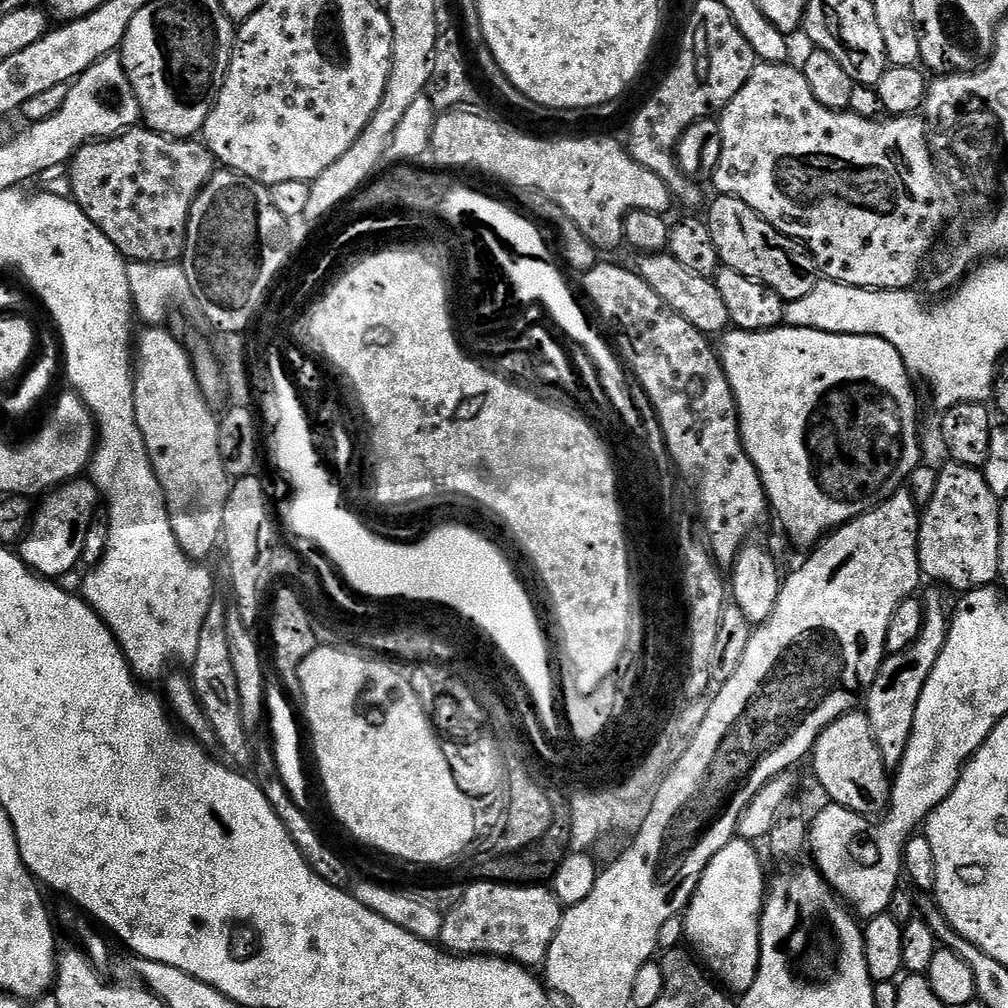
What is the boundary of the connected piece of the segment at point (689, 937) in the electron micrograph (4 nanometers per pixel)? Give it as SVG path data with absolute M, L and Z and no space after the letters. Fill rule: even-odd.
M739 838L722 846L710 858L682 916L687 943L693 949L700 948L699 955L702 960L704 955L707 971L732 994L748 992L754 986L754 978L758 978L760 915L766 899L766 876L764 880L764 864L756 848L755 843Z

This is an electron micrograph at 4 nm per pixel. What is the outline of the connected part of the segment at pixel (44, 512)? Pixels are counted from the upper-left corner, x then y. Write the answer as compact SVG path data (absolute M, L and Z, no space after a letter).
M88 478L69 480L67 484L47 493L35 509L27 536L18 544L18 555L37 576L55 578L81 563L82 542L86 530L97 517L96 503L102 497L95 484Z

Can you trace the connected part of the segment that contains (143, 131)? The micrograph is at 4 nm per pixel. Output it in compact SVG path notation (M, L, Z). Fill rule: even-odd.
M137 126L127 132L121 132L106 140L83 144L67 165L68 184L72 187L71 199L76 205L114 242L125 261L137 260L140 266L159 264L164 248L183 249L188 236L188 219L196 195L212 177L214 157L208 145L196 138L174 140L171 136L162 136L144 126Z

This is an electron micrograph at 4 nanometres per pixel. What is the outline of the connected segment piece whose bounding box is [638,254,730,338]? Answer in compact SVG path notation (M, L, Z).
M644 254L639 259L640 277L646 282L646 286L650 286L650 290L654 290L654 294L658 294L658 298L662 298L662 302L666 302L666 306L670 306L670 310L682 314L682 318L686 318L690 326L709 338L719 337L729 331L726 302L722 302L722 294L718 294L715 279L694 274L694 270L681 266L678 258L667 254Z

